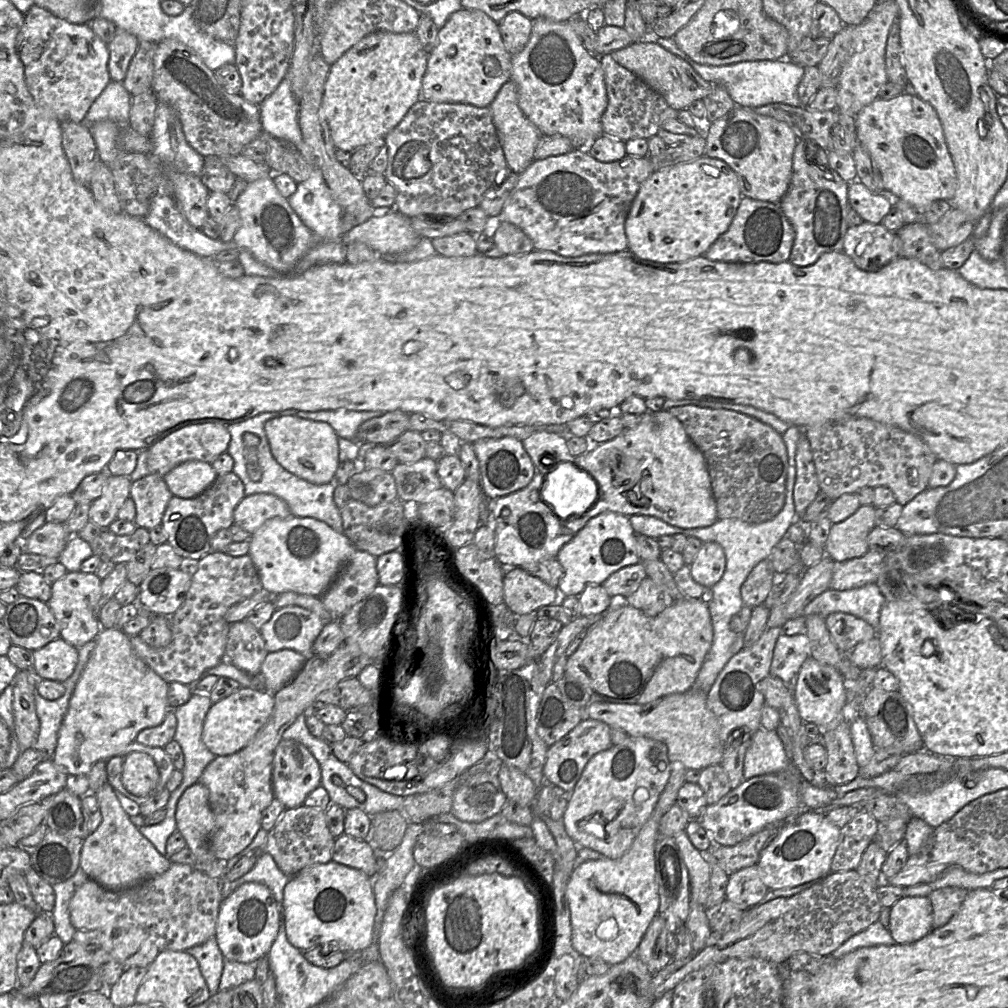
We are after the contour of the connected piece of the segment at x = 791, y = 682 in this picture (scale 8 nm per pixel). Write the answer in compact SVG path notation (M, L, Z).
M781 633L775 644L770 675L780 678L793 694L798 672L808 657L809 639L805 633L794 636Z

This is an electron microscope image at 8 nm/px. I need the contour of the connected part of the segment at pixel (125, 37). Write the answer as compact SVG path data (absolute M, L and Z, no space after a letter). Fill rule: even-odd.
M123 30L116 31L114 38L107 44L108 71L112 81L123 82L139 43L135 35Z

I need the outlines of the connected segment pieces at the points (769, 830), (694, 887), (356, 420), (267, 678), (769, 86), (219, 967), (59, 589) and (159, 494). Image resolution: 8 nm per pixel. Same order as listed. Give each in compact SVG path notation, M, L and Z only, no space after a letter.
M777 822L768 825L734 846L722 846L712 841L711 846L706 851L713 856L716 863L730 876L741 869L755 866L762 850L768 843L768 839L775 836L787 823Z
M685 831L677 833L673 838L688 869L691 899L705 906L710 893L711 866L690 842Z
M345 408L337 410L301 411L298 417L314 421L322 421L330 424L338 437L349 440L357 440L357 431L360 425L374 417L380 417L383 411L355 411Z
M291 649L268 652L262 666L263 690L275 695L302 669L307 659Z
M649 31L646 37L640 41L655 41L667 51L686 60L704 80L712 84L723 85L737 106L757 108L771 103L785 103L796 107L801 106L797 88L803 78L805 69L803 66L797 65L790 60L756 60L723 66L711 66L699 64L691 59L678 47L674 38L652 36Z
M212 937L205 943L191 947L185 951L195 957L210 995L212 997L216 996L219 991L220 979L224 968L224 957L216 938Z
M67 572L51 585L51 598L46 603L57 621L60 637L76 647L95 640L102 627L96 616L96 605L101 597L102 580L95 573Z
M147 474L133 481L130 498L136 506L136 526L150 530L162 524L165 510L172 497L173 494L160 475Z

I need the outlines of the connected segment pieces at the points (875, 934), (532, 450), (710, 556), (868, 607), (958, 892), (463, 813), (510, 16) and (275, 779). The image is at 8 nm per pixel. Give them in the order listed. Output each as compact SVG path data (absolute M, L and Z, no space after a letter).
M877 921L868 926L865 930L849 938L831 954L831 957L834 960L838 960L860 948L879 945L893 946L895 944L896 942L888 929Z
M539 431L522 440L537 472L546 475L559 462L574 463L575 457L568 448L567 435Z
M716 542L702 543L689 567L694 581L711 590L722 578L725 571L726 556L724 549Z
M875 582L847 590L829 588L815 597L802 616L818 614L824 618L833 612L849 613L869 623L878 635L880 611L886 601Z
M944 887L928 895L933 908L933 929L946 925L958 913L968 893L963 888Z
M477 773L456 788L451 813L460 821L480 823L500 813L506 802L498 775Z
M517 11L508 13L499 22L499 30L509 54L515 55L525 47L529 41L532 27L533 20Z
M282 739L272 762L272 790L287 809L304 804L306 797L321 785L318 761L302 743Z

